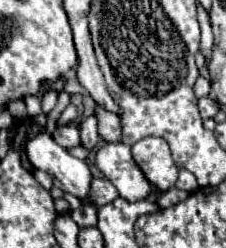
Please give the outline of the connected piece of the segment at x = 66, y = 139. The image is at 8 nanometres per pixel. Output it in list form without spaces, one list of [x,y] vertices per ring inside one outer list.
[[[76,124],[56,128],[56,130],[54,130],[54,140],[56,140],[62,148],[74,148],[74,146],[80,146],[80,130],[78,130]]]

